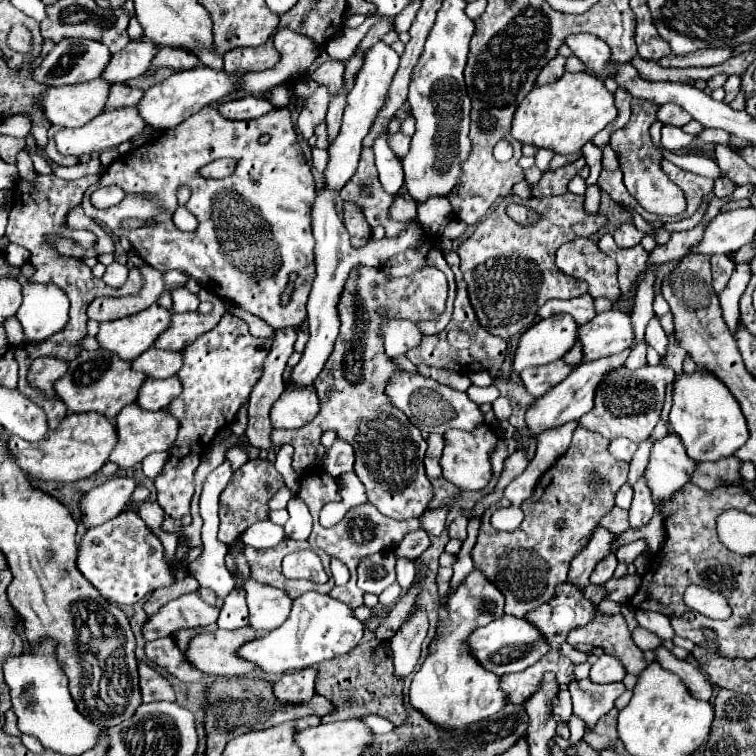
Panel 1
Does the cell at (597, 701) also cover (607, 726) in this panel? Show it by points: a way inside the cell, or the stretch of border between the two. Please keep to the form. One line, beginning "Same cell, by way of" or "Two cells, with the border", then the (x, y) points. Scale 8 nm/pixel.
Two cells, with the border (586, 727), (594, 728), (595, 724), (601, 719), (601, 716), (610, 712), (614, 707)

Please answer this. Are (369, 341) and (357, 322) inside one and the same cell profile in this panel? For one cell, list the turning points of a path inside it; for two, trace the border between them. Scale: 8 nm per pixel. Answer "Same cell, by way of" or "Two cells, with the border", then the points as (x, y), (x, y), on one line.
Same cell, by way of (359, 332)

